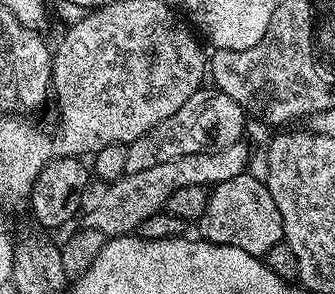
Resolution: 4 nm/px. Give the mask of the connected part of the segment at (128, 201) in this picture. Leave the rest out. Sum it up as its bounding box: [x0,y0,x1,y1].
[84,140,251,239]

